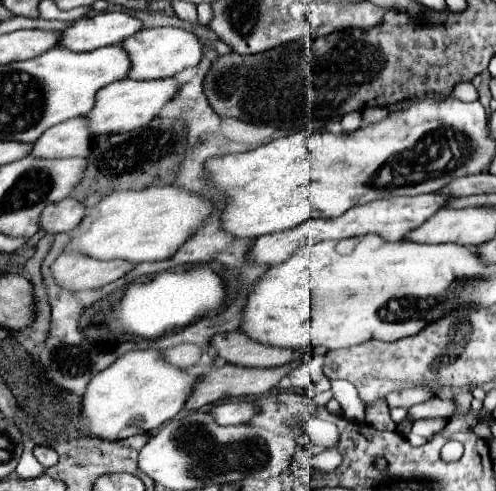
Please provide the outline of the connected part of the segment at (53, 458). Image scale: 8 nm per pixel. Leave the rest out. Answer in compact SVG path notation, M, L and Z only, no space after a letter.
M37 446L37 448L33 450L33 454L35 454L35 458L37 458L45 468L57 464L57 454L55 454L51 448L47 448L47 446Z

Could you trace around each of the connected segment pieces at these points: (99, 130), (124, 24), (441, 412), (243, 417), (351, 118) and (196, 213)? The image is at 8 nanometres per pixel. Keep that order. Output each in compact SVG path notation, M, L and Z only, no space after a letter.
M173 78L167 80L117 80L107 86L103 86L95 94L95 106L91 112L85 116L89 122L89 132L91 136L99 134L123 134L137 130L151 122L157 112L171 100L171 96L177 92L177 82Z
M99 12L59 32L59 46L73 52L91 52L101 46L119 44L139 30L141 22L125 12Z
M433 398L429 402L417 404L409 410L409 414L417 420L417 418L429 418L429 416L455 416L455 406L451 400L441 400L441 398Z
M241 400L241 402L223 402L217 404L209 410L215 422L221 426L231 426L231 424L245 424L253 414L251 414L251 402Z
M353 112L353 114L347 114L341 118L341 126L343 126L343 132L351 132L351 130L357 130L363 126L361 122L361 112Z
M173 186L147 190L121 190L105 196L97 206L89 208L81 224L75 228L63 252L85 254L97 260L127 260L133 264L147 260L167 260L173 252L203 224L211 214L211 204L195 194Z

